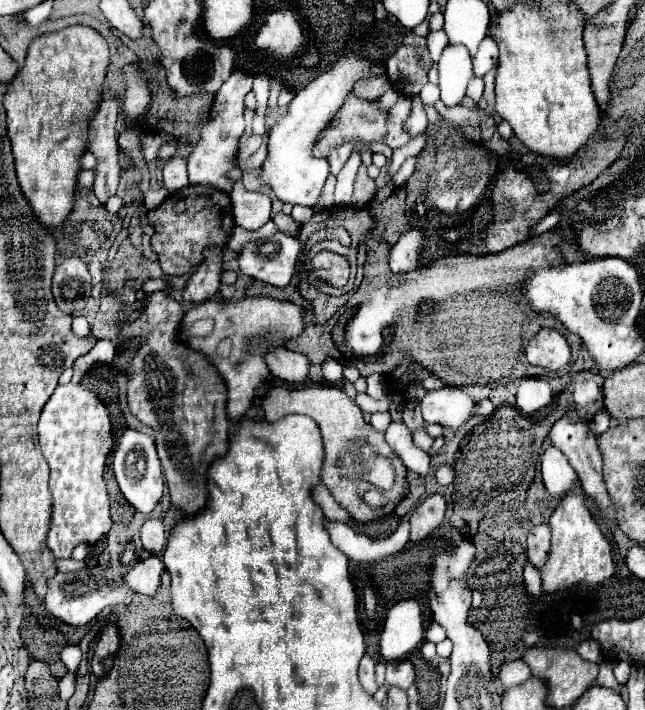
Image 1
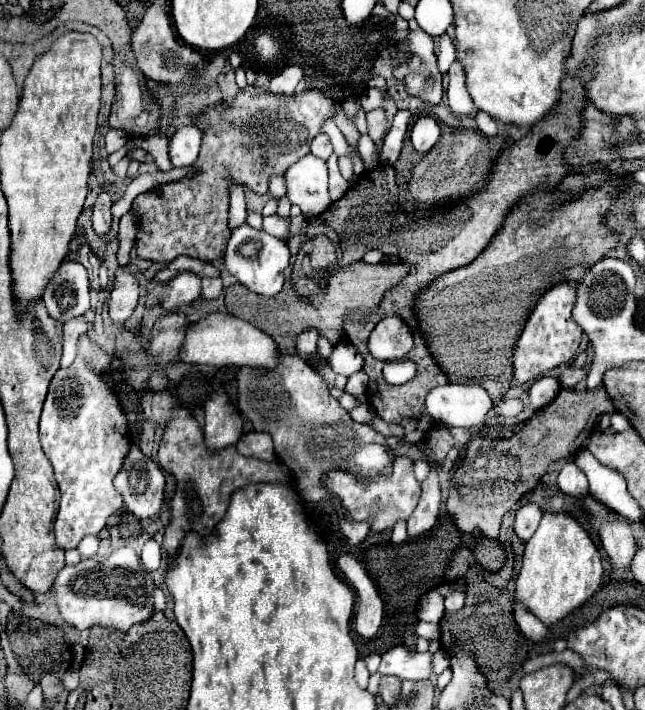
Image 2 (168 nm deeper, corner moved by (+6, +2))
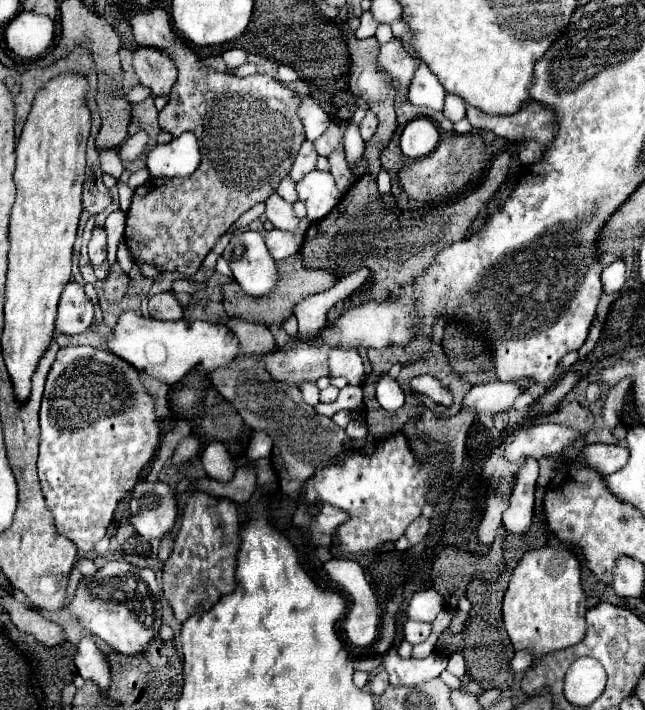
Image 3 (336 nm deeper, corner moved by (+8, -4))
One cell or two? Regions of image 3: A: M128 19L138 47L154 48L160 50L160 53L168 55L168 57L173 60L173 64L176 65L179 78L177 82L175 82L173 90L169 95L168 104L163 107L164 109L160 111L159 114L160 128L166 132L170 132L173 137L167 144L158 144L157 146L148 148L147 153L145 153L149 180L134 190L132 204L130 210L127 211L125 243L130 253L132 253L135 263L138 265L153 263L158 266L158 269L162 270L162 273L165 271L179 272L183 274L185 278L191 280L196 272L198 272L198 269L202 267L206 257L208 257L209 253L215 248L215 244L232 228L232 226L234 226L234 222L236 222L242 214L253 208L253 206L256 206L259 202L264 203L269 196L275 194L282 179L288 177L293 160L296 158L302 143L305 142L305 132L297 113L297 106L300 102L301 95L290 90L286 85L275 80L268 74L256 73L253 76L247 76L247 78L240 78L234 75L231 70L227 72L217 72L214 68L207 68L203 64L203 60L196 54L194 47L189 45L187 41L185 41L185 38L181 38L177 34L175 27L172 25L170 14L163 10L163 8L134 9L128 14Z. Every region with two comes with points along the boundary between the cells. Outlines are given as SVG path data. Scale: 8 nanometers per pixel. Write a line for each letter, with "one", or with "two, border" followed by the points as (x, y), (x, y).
A: two, border (173, 137), (189, 132), (198, 146), (199, 163), (188, 175), (149, 177)

